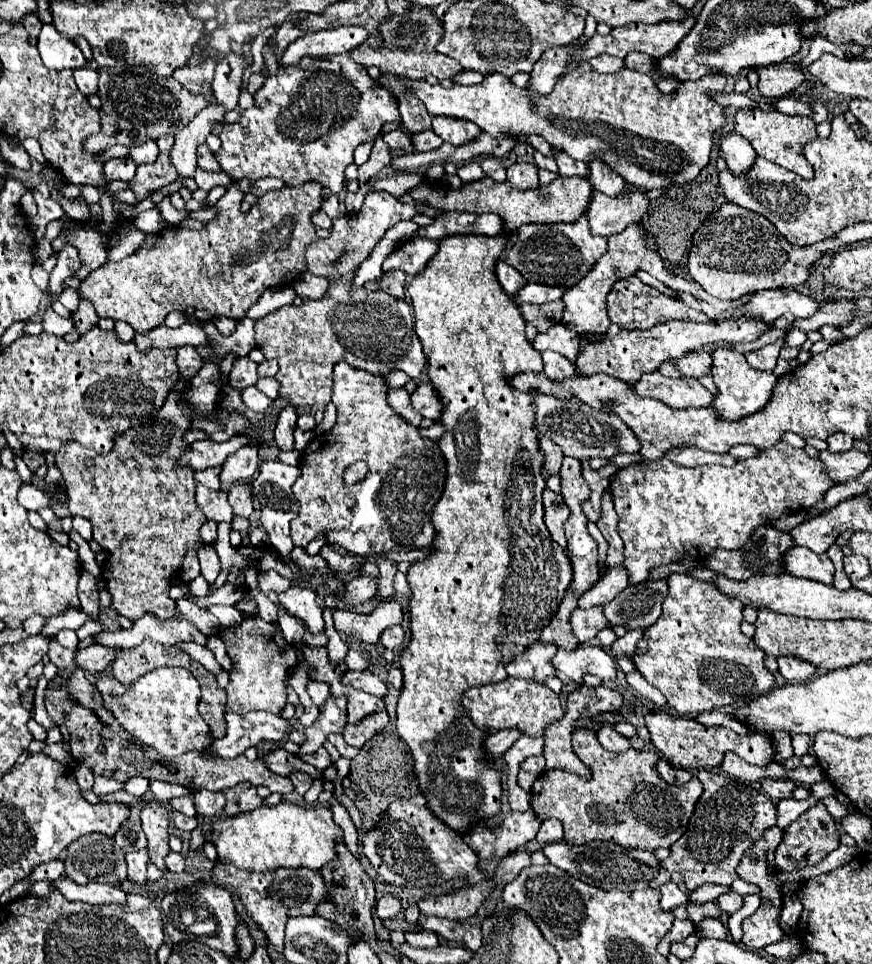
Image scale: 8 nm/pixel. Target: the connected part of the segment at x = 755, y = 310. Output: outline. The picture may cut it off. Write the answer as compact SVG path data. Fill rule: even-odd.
M769 289L757 291L751 295L749 303L743 307L743 315L761 315L769 325L785 313L791 313L795 319L805 319L815 315L821 305L795 289Z

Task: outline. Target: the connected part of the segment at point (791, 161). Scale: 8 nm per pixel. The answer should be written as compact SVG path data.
M739 109L735 115L735 131L743 135L755 149L759 157L765 157L803 179L813 179L813 167L803 157L803 145L817 137L815 123L811 117L803 115L783 115L777 111L763 111L763 109Z

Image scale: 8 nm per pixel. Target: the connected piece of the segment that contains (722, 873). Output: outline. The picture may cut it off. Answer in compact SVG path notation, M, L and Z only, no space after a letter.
M699 771L697 777L705 791L697 801L695 813L691 815L689 829L671 847L671 855L663 861L663 867L669 873L677 871L683 875L689 891L695 891L705 883L731 885L737 879L735 867L739 865L745 849L759 841L765 829L773 827L777 821L775 803L761 791L715 771Z

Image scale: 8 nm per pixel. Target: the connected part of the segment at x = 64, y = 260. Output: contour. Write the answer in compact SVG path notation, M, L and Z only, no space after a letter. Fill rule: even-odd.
M65 247L63 251L57 253L57 265L51 271L51 279L49 279L49 301L55 301L59 297L59 293L63 291L61 289L63 279L71 277L79 267L81 267L81 263L79 263L73 247Z

